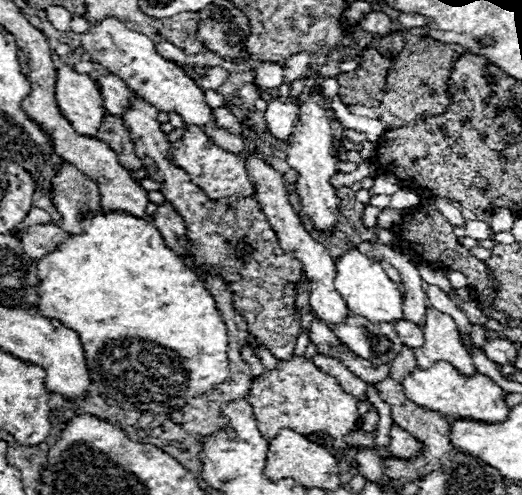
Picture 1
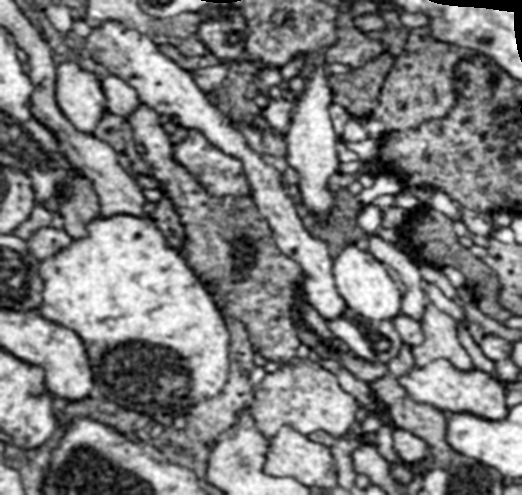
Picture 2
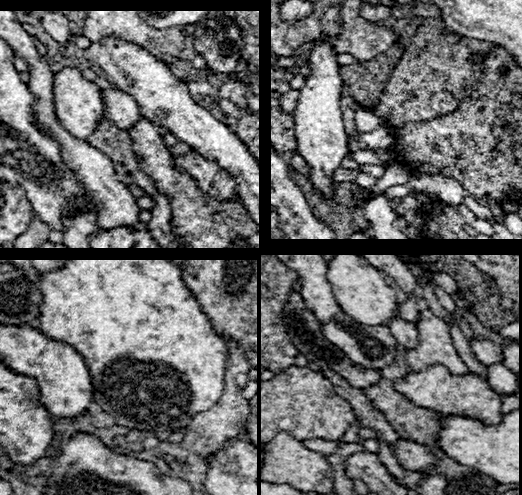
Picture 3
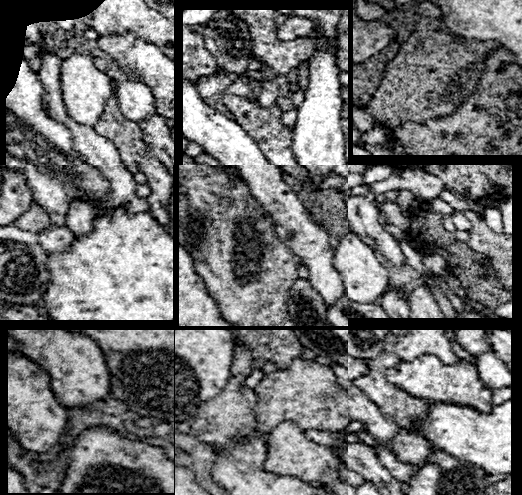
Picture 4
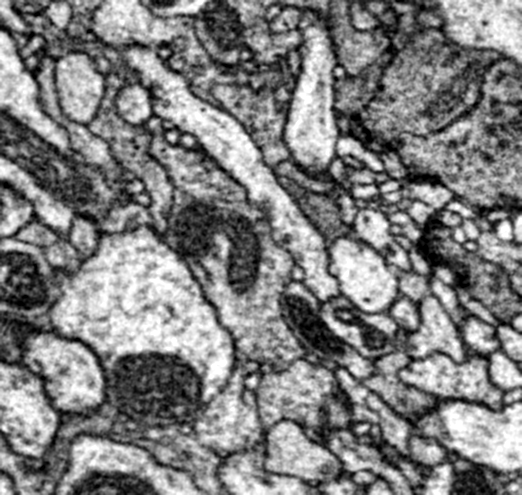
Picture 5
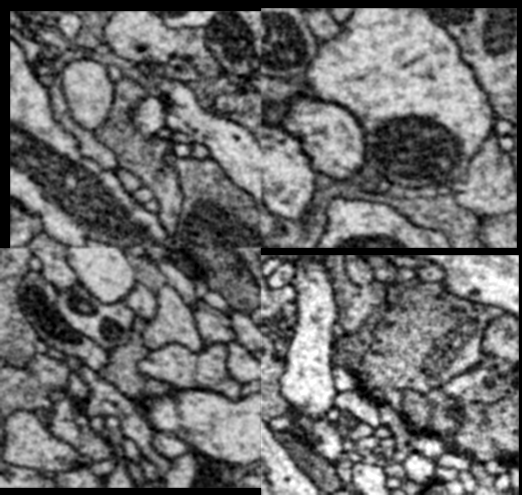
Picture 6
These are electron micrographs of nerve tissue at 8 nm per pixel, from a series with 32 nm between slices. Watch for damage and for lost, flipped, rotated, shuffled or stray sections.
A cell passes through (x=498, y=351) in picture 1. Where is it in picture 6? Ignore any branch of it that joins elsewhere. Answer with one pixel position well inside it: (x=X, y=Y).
(x=215, y=326)

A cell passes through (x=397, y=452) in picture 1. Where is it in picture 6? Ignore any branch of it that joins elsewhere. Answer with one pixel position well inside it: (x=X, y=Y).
(x=172, y=446)

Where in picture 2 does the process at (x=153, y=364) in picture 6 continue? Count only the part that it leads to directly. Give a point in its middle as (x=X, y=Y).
(x=451, y=390)

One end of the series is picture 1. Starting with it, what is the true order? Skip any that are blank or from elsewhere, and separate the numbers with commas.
1, 2, 3, 4, 5, 6

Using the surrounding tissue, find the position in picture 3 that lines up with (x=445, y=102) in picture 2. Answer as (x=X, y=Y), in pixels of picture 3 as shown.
(x=454, y=93)

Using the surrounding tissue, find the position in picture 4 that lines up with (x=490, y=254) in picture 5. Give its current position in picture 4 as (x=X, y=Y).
(x=479, y=242)

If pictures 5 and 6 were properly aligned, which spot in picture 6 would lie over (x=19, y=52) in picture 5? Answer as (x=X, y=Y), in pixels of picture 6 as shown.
(x=29, y=62)

